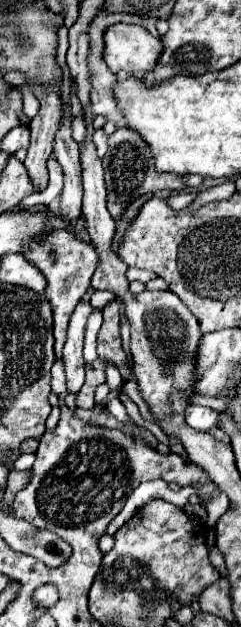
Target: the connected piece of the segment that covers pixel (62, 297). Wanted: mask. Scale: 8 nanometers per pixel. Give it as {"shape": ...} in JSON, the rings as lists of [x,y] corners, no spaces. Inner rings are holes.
{"shape":[[[52,229],[48,231],[44,237],[40,239],[32,239],[26,249],[24,249],[24,257],[36,265],[46,281],[48,281],[48,287],[46,287],[46,297],[48,301],[52,303],[52,309],[54,309],[54,353],[56,353],[56,359],[62,357],[62,347],[64,347],[64,341],[66,341],[66,329],[68,329],[68,321],[70,321],[70,315],[72,315],[72,309],[78,305],[80,297],[86,293],[88,285],[90,285],[90,277],[96,269],[96,253],[94,249],[80,241],[74,233],[70,233],[68,229]]]}

